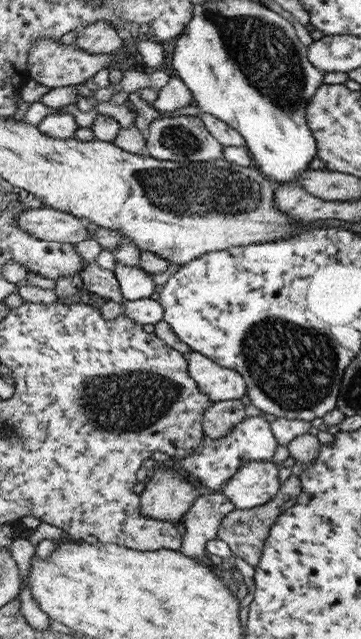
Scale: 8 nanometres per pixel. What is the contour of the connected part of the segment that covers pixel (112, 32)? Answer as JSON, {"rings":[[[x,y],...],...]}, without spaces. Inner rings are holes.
{"rings":[[[105,20],[89,24],[75,40],[76,46],[89,54],[111,54],[123,46],[116,28]]]}

